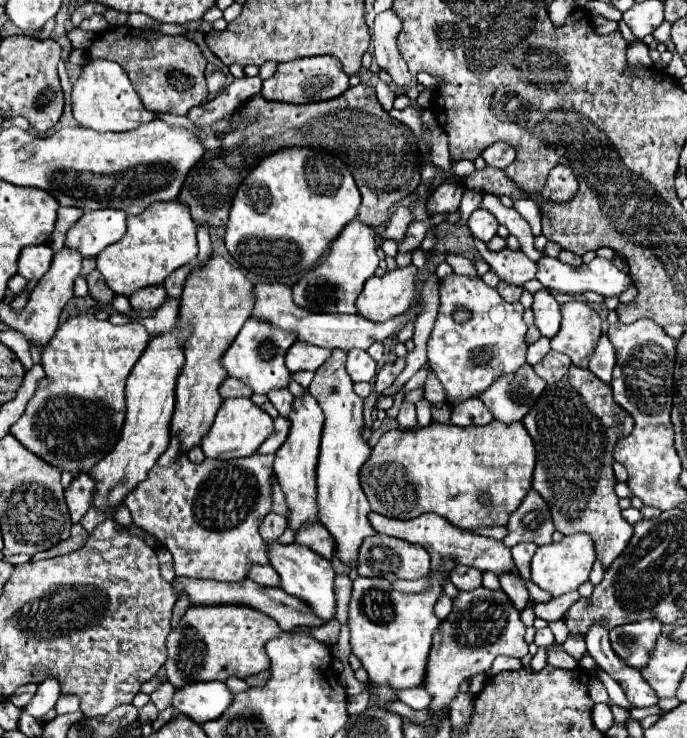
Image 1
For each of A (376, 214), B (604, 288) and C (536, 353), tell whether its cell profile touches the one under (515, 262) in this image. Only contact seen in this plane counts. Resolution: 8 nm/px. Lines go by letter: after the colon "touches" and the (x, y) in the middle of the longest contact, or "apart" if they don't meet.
A: apart
B: touches (536, 269)
C: apart

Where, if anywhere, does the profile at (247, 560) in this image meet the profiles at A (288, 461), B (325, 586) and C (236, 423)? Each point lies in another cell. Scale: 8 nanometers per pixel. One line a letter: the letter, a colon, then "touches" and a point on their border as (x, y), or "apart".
A: touches (272, 464)
B: touches (266, 552)
C: touches (231, 459)

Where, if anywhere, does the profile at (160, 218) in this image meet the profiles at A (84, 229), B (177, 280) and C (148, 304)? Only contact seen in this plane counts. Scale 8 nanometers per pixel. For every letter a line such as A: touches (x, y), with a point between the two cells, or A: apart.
A: touches (118, 240)
B: touches (174, 270)
C: touches (143, 287)

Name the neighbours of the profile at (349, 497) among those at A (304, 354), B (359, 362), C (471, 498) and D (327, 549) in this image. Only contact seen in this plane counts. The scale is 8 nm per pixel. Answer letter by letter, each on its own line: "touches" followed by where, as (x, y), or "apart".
A: touches (325, 361)
B: touches (346, 370)
C: touches (359, 481)
D: touches (329, 534)

